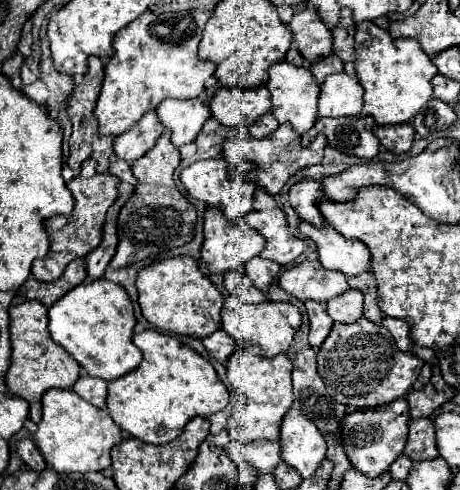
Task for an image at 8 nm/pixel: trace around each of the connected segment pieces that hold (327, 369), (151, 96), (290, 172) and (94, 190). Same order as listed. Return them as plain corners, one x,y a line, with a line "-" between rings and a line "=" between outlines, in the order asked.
306,302
306,312
310,318
310,344
318,348
324,342
318,352
318,374
336,402
358,410
376,408
390,404
396,398
404,398
410,392
424,362
412,352
398,350
384,326
378,326
364,316
354,324
334,324
320,302
=
194,10
194,12
164,12
164,14
160,14
160,16
156,16
156,14
152,14
152,12
144,12
144,14
140,14
130,26
126,26
124,30
120,30
118,34
116,34
116,40
114,40
114,56
110,58
110,62
106,64
106,68
104,68
104,82
102,82
102,90
100,90
100,96
98,96
98,102
96,102
96,108
94,108
94,116
96,116
96,120
98,120
98,124
100,124
100,134
104,136
104,134
110,134
110,136
118,136
118,134
124,134
124,132
128,132
132,126
136,126
136,122
140,122
140,118
148,112
148,110
154,110
164,98
198,98
202,92
204,92
204,82
214,74
214,70
216,70
216,66
214,66
214,62
200,62
198,60
198,44
200,44
200,40
202,40
202,30
204,30
204,24
206,24
206,20
210,18
210,12
200,12
200,10
=
280,124
278,130
276,130
272,136
264,138
264,140
254,140
254,138
250,138
250,140
234,140
234,142
236,142
236,146
238,146
238,150
226,150
226,148
224,148
224,156
230,160
230,164
232,164
232,166
240,164
240,158
238,158
238,156
242,156
242,158
254,162
256,172
260,172
260,186
262,186
268,194
276,196
276,194
282,190
282,186
288,182
290,176
294,176
298,170
302,170
302,168
306,168
306,166
310,166
310,164
318,164
318,162
322,160
322,156
324,156
324,146
326,146
326,136
324,136
324,134
318,134
316,140
314,140
310,146
304,148
302,142
300,142
300,134
292,132
292,126
=
114,154
110,156
110,174
98,174
96,166
98,166
98,162
94,158
88,158
82,164
82,172
78,176
74,176
66,184
68,190
72,192
74,200
76,200
76,206
74,206
74,210
67,216
56,216
56,228
53,226
54,221
52,218
46,222
46,232
48,232
48,238
50,238
50,250
48,250
48,254
42,260
34,260
32,262
32,274
34,274
34,278
38,278
42,282
52,282
52,280
56,280
56,278
62,276
64,268
74,258
84,258
92,248
96,248
100,244
100,238
102,238
102,224
104,224
106,210
110,208
110,204
118,196
118,190
116,190
118,182
124,180
124,182
130,182
132,186
136,186
136,182
138,182
136,176
130,170
130,164
126,160
114,156

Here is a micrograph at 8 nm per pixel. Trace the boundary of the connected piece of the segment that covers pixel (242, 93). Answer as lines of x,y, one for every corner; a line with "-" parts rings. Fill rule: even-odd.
220,88
212,98
212,116
224,126
250,126
270,110
270,90
258,88

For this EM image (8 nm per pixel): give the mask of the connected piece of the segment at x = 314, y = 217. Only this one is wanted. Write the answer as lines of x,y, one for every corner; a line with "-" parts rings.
302,180
296,182
290,188
290,204
294,212
300,216
300,220
310,222
319,228
324,226
324,221
320,210
318,210
318,196
322,194
322,186
316,180

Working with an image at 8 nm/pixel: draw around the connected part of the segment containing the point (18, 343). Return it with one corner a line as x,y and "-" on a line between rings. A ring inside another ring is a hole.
30,300
10,308
10,334
12,334
12,364
6,374
8,390
30,404
30,420
40,422
42,418
42,396
50,388
70,388
80,376
80,364
62,348
52,342
48,330
46,306

